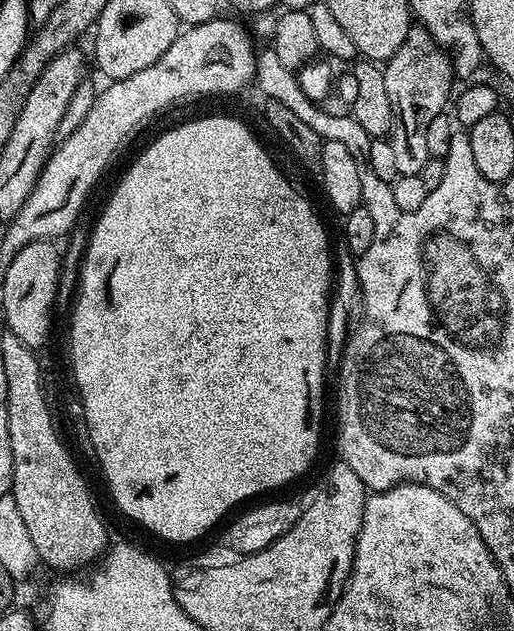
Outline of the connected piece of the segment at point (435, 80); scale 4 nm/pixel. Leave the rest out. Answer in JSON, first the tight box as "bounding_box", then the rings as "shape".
{"bounding_box":[383,25,454,175],"shape":[[[414,25],[411,26],[398,51],[385,62],[383,70],[386,95],[389,96],[392,111],[393,130],[390,140],[394,147],[395,163],[397,163],[400,175],[420,174],[429,157],[426,151],[426,128],[430,125],[431,120],[443,114],[443,108],[450,95],[452,81],[454,82],[452,62],[449,60],[448,54],[436,44],[436,41],[424,30],[423,26]]]}

